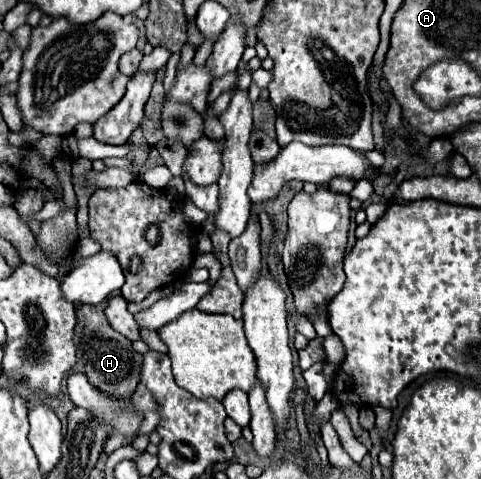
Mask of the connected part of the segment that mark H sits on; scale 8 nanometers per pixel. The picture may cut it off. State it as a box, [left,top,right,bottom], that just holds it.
[75,306,141,400]

